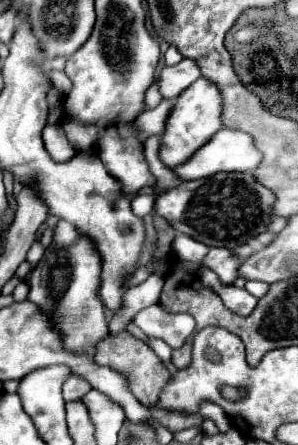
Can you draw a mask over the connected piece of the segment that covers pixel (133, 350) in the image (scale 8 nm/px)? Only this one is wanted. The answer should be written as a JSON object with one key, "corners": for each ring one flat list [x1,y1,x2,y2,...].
{"corners":[[123,331,115,337,107,337,105,341,101,341,97,345,97,359,95,363,117,369,119,373,123,373,129,381,129,389,135,393,135,397,139,399,141,405,151,405,159,401,159,395,163,391,163,387,167,385,167,381,171,379,167,367,163,365,163,361,155,355,155,351,151,347,147,347,143,341,135,339,131,333]]}

